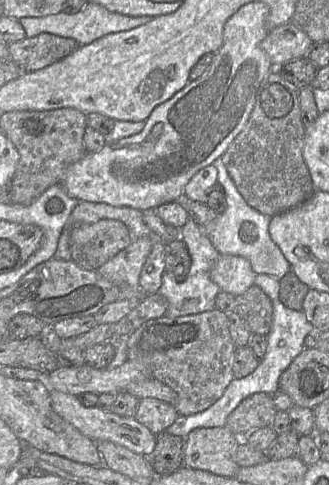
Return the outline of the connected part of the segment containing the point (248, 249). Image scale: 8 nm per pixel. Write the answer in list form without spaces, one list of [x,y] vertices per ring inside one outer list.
[[[217,158],[212,165],[217,168],[218,184],[225,191],[226,209],[224,212],[215,215],[204,226],[205,233],[220,255],[244,257],[249,260],[252,270],[256,274],[267,274],[280,279],[291,270],[291,265],[269,234],[269,223],[272,216],[262,214],[247,204],[221,158]]]

